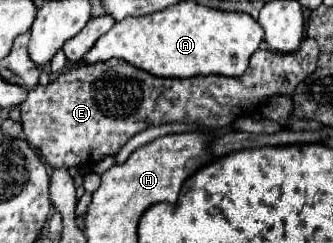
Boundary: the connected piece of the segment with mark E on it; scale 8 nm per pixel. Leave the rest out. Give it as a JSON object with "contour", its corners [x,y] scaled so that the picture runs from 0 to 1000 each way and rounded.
{"contour":[[[916,152],[892,210],[832,218],[802,202],[772,202],[754,235],[742,292],[724,317],[676,309],[592,309],[568,325],[495,325],[447,309],[387,259],[315,251],[285,267],[231,267],[171,309],[147,350],[111,350],[87,374],[81,407],[63,424],[63,498],[81,580],[123,621],[129,654],[147,679],[201,679],[237,687],[255,671],[297,671],[309,646],[345,638],[399,556],[435,539],[447,514],[489,506],[556,506],[556,514],[610,514],[628,531],[682,523],[718,490],[736,457],[772,449],[814,391],[874,391],[880,366],[910,333],[910,317],[940,300],[952,276],[952,169]]]}

